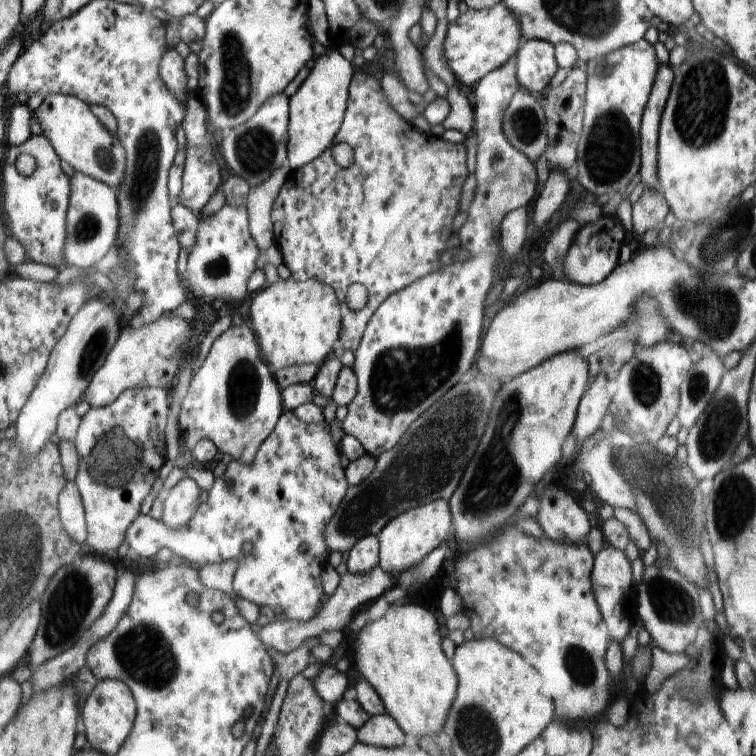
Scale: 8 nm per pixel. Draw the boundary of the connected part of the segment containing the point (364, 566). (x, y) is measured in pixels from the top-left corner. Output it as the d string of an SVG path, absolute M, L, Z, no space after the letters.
M370 534L358 540L356 546L348 551L347 570L350 574L368 574L379 565L378 536Z

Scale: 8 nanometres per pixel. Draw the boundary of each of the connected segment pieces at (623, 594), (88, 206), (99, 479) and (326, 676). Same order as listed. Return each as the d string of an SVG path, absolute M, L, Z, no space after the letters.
M605 542L602 549L595 554L593 576L594 592L597 592L597 601L601 611L606 613L609 620L608 627L610 636L613 636L613 642L622 643L622 640L628 636L634 624L638 624L637 608L637 590L632 578L632 566L629 557L622 549L614 548L613 545Z
M77 172L73 180L73 206L70 207L69 231L66 240L66 262L73 267L98 266L116 246L122 232L122 208L118 191L107 182Z
M130 388L114 404L106 408L91 408L83 417L76 444L80 451L81 466L77 478L90 528L86 546L98 552L114 554L124 542L126 532L142 514L142 506L168 462L166 426L170 416L171 392L165 388Z
M332 665L322 666L320 674L314 680L314 690L316 694L335 707L340 700L343 699L344 692L348 689L350 682L348 682L348 676L345 673L340 673Z

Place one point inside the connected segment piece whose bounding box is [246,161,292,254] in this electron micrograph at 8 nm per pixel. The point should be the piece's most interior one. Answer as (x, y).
(261, 198)

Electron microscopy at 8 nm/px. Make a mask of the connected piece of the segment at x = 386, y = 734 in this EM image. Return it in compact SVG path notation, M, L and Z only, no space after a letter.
M377 714L356 731L362 744L380 746L380 748L400 748L409 739L398 723L388 714Z

